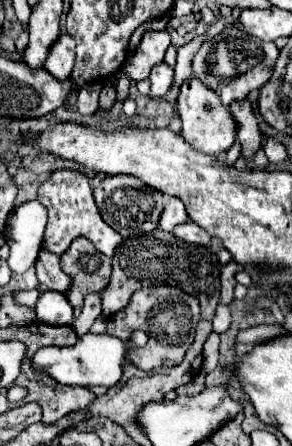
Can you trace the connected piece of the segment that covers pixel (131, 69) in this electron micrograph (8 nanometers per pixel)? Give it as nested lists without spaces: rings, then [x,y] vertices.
[[[167,30],[163,32],[145,32],[141,44],[137,46],[135,54],[129,60],[129,66],[123,68],[131,76],[131,80],[139,82],[143,78],[149,78],[149,72],[153,64],[163,62],[163,56],[171,44],[171,36]]]

